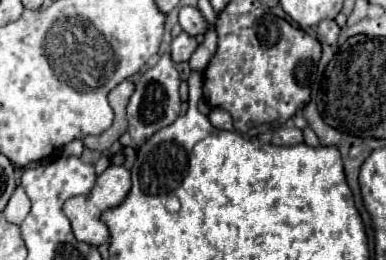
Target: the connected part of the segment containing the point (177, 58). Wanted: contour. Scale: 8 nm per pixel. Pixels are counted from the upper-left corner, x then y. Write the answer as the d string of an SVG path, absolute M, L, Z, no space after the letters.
M182 32L180 36L176 36L172 40L172 60L174 62L186 62L192 56L192 52L196 50L196 46L198 46L196 38Z

